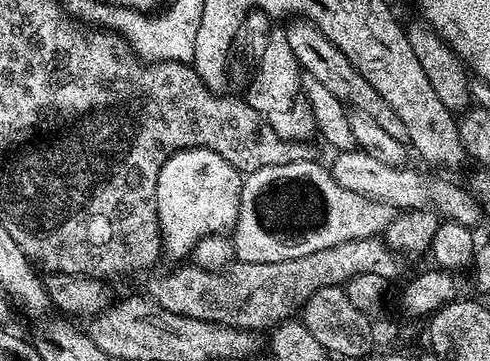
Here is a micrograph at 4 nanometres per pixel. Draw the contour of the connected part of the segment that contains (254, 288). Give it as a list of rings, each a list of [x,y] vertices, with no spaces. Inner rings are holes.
[[[384,238],[352,239],[343,245],[331,245],[331,249],[319,249],[319,253],[307,253],[307,257],[295,257],[291,261],[271,261],[270,263],[242,263],[235,261],[225,270],[209,272],[194,265],[181,265],[170,275],[161,275],[157,283],[149,287],[148,294],[156,299],[163,309],[171,309],[185,317],[195,317],[199,321],[221,323],[224,327],[238,327],[254,333],[268,332],[286,320],[292,320],[302,310],[305,302],[316,290],[328,286],[340,287],[360,274],[379,274],[387,281],[401,271],[402,256],[390,249]]]

